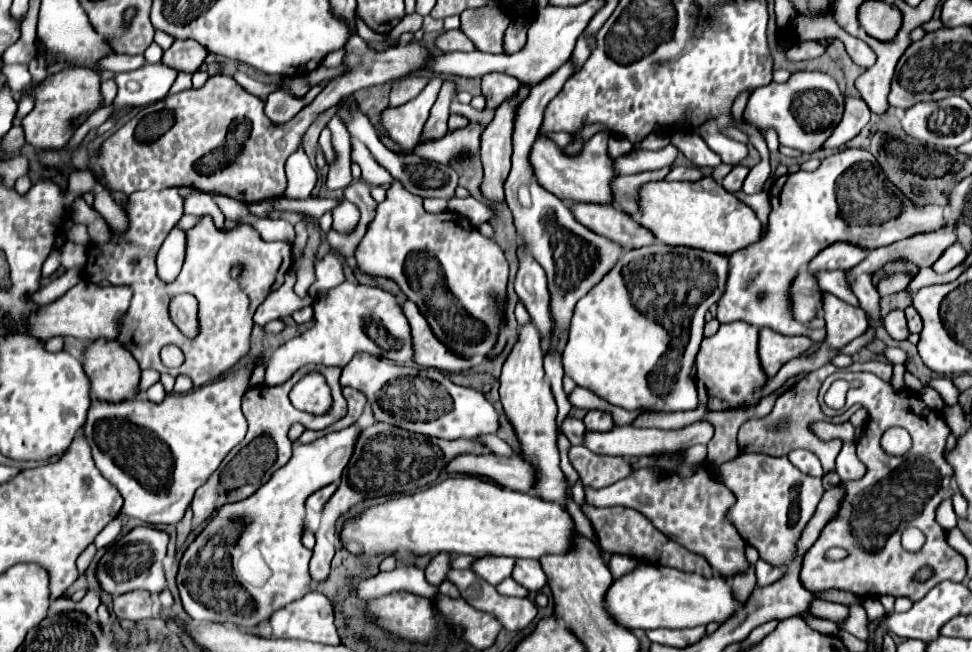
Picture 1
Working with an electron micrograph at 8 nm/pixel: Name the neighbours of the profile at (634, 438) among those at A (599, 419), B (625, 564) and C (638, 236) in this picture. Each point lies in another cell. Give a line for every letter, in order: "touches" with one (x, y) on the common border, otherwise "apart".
A: touches (600, 431)
B: apart
C: apart

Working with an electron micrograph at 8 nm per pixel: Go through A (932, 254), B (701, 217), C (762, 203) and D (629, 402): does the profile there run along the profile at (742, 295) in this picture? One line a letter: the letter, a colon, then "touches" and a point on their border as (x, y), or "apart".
A: touches (905, 238)
B: touches (745, 247)
C: touches (768, 215)
D: touches (726, 279)

